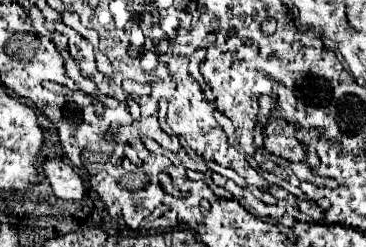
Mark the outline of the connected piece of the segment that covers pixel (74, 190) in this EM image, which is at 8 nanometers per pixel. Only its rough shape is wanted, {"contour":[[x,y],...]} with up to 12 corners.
{"contour":[[60,158],[44,172],[62,200],[82,200],[82,178]]}

